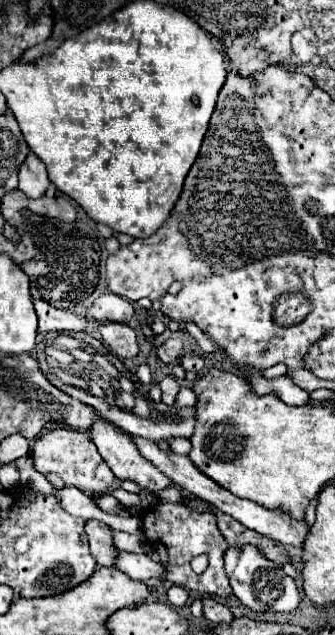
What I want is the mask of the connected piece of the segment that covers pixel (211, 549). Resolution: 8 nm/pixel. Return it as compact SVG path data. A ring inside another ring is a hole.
M156 503L150 507L150 511L142 513L142 527L146 539L158 551L160 561L166 567L166 575L164 575L166 581L198 593L210 593L218 597L232 595L232 587L224 573L224 559L222 559L224 551L228 549L228 543L226 539L222 539L222 533L218 531L214 513L194 511L186 507L186 503ZM200 553L208 555L210 561L208 561L208 569L202 575L196 575L190 569L190 559Z

